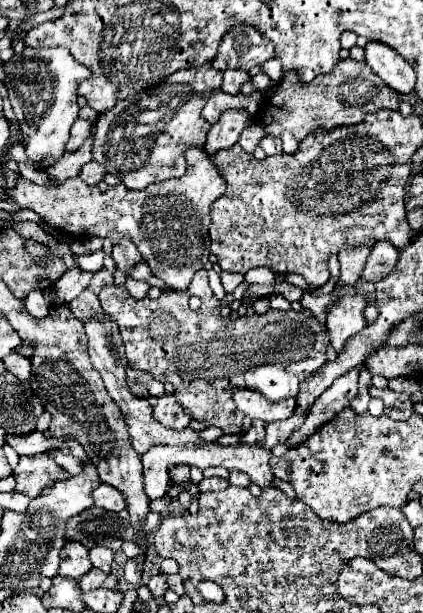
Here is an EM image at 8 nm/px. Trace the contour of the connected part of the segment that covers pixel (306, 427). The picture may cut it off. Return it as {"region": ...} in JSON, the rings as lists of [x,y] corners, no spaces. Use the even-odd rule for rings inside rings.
{"region":[[[352,368],[344,376],[340,376],[326,392],[322,392],[322,396],[318,396],[304,424],[298,428],[298,432],[292,432],[292,436],[288,438],[288,446],[302,444],[316,428],[320,428],[320,424],[332,420],[332,416],[348,408],[350,400],[358,394],[358,374],[360,374],[360,368]]]}

